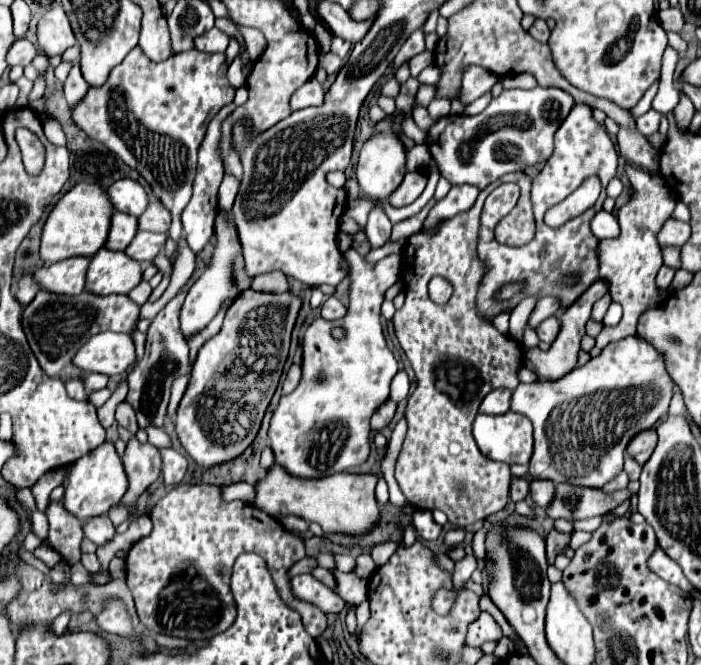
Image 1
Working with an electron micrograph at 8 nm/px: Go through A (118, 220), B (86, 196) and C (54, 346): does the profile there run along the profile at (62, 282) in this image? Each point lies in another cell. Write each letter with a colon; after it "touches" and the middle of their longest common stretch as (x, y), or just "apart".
A: apart
B: touches (68, 257)
C: touches (61, 293)

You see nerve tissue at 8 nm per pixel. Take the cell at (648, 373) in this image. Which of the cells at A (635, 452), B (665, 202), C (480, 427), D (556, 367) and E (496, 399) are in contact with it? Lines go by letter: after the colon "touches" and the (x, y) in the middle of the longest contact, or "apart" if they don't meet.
A: touches (636, 434)
B: touches (613, 341)
C: touches (532, 431)
D: touches (556, 379)
E: touches (510, 400)

